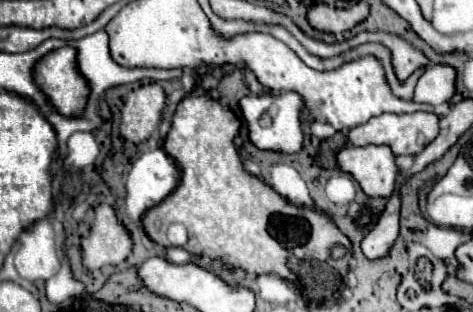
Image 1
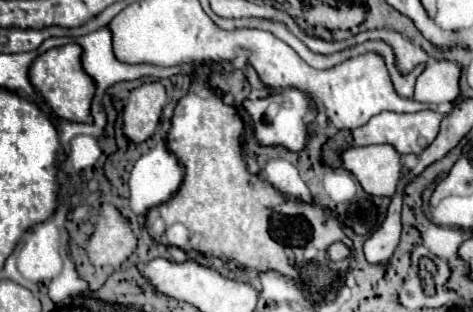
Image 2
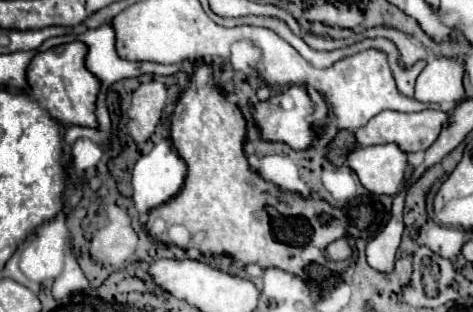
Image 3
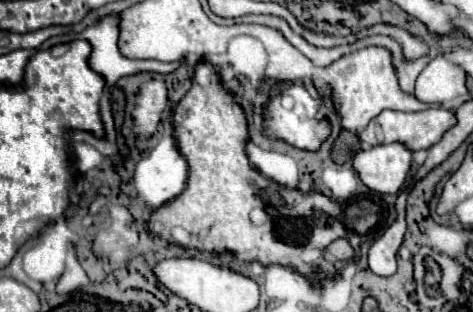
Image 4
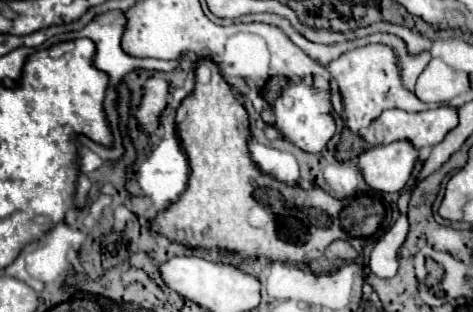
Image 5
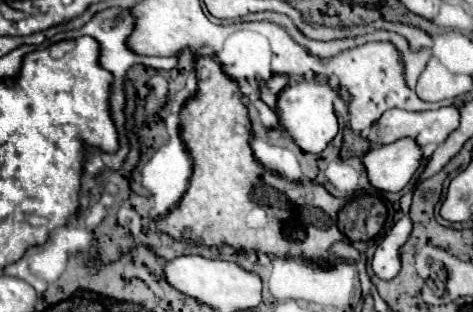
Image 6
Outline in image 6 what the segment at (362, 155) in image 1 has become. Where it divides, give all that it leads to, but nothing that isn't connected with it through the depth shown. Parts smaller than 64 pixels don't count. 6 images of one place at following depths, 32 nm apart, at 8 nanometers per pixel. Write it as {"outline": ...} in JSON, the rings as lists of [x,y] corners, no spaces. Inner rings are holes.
{"outline":[[[412,138],[370,148],[362,156],[368,182],[376,190],[400,192],[422,162],[422,150]]]}

